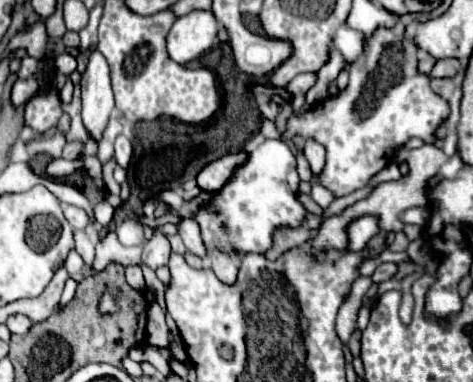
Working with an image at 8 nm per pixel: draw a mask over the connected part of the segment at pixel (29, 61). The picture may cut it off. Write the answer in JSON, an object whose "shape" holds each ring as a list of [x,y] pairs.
{"shape":[[[24,57],[18,69],[18,77],[30,77],[32,73],[36,73],[36,69],[38,69],[38,61],[32,57]]]}

